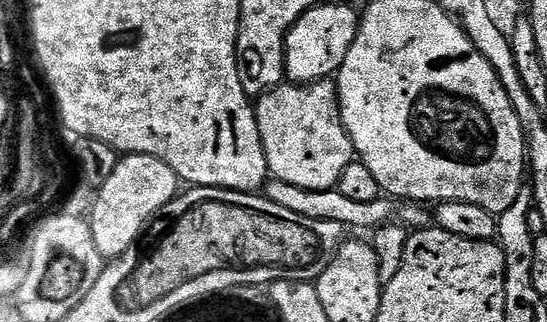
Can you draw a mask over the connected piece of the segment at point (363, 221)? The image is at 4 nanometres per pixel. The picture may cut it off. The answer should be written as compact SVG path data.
M275 179L269 180L265 184L262 193L270 203L278 203L278 207L286 207L286 211L306 215L306 219L338 223L349 230L368 229L368 231L375 231L380 226L395 223L409 231L415 231L429 228L434 221L434 213L431 208L415 201L396 200L388 195L381 195L377 201L371 201L370 203L354 203L354 199L346 199L346 195L342 195L339 188L303 189Z

